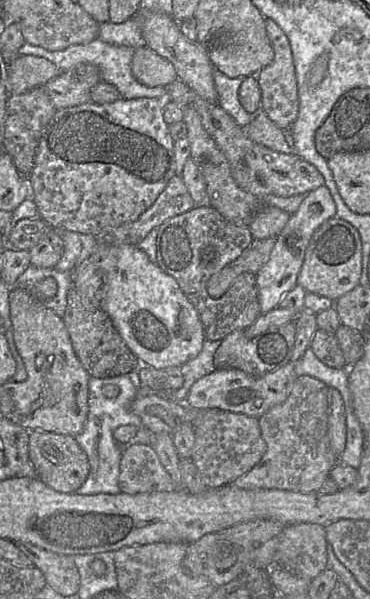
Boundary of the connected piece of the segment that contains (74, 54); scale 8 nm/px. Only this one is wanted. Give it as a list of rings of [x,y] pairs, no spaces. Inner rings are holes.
[[[95,39],[88,44],[72,45],[60,51],[49,51],[27,42],[19,49],[19,55],[44,58],[57,66],[62,72],[70,70],[79,63],[91,63],[99,68],[101,81],[115,86],[123,99],[158,98],[163,102],[167,95],[164,86],[147,87],[133,76],[132,59],[134,52],[135,49],[132,47],[109,44],[99,39]]]

